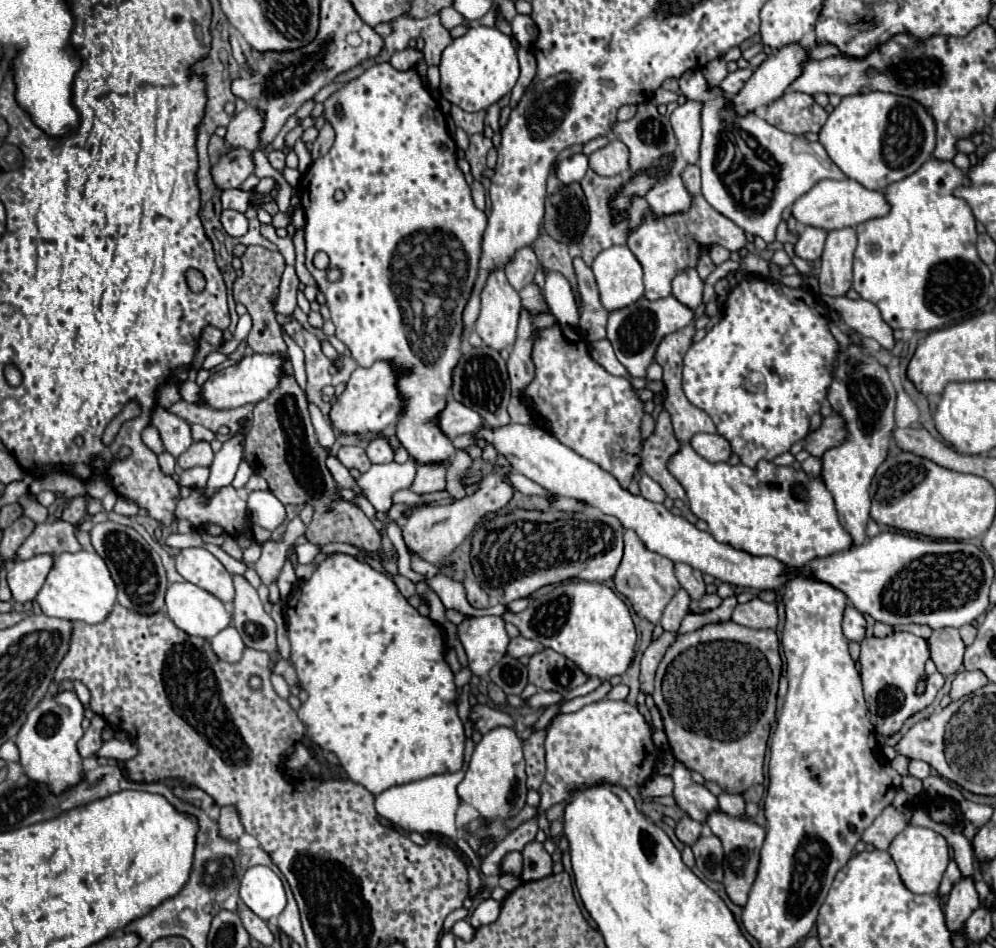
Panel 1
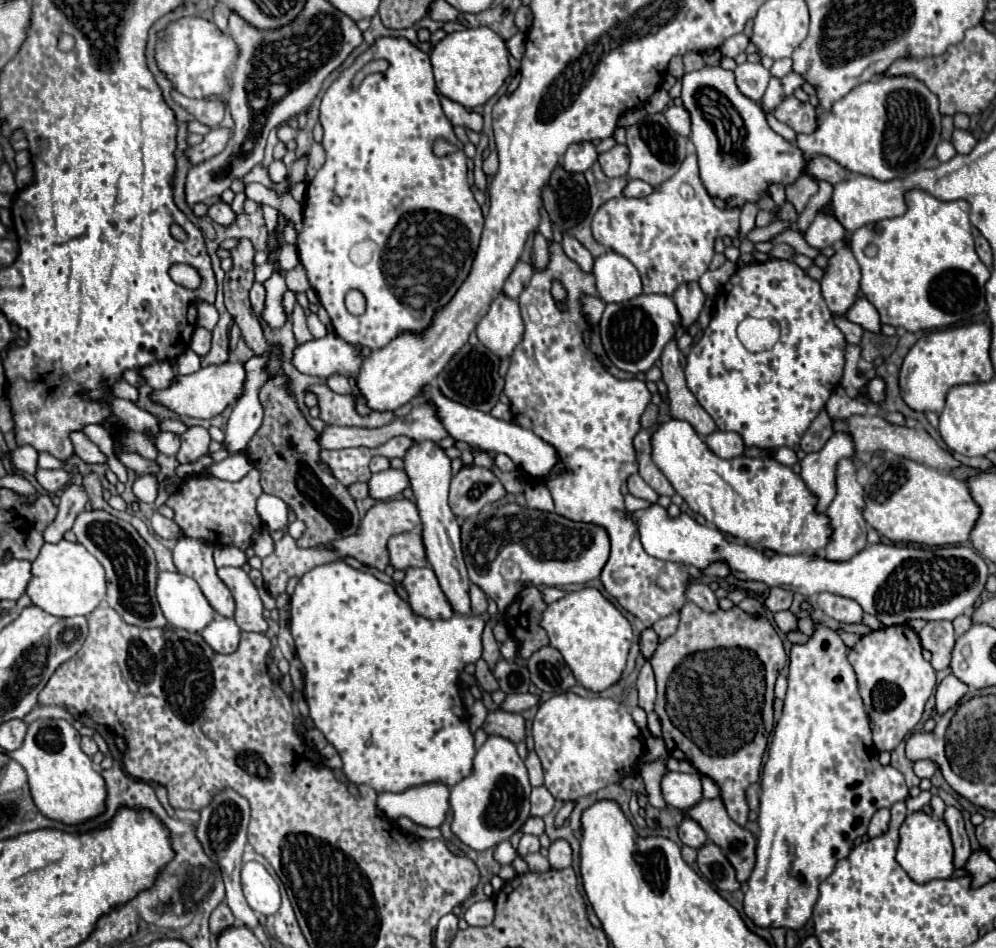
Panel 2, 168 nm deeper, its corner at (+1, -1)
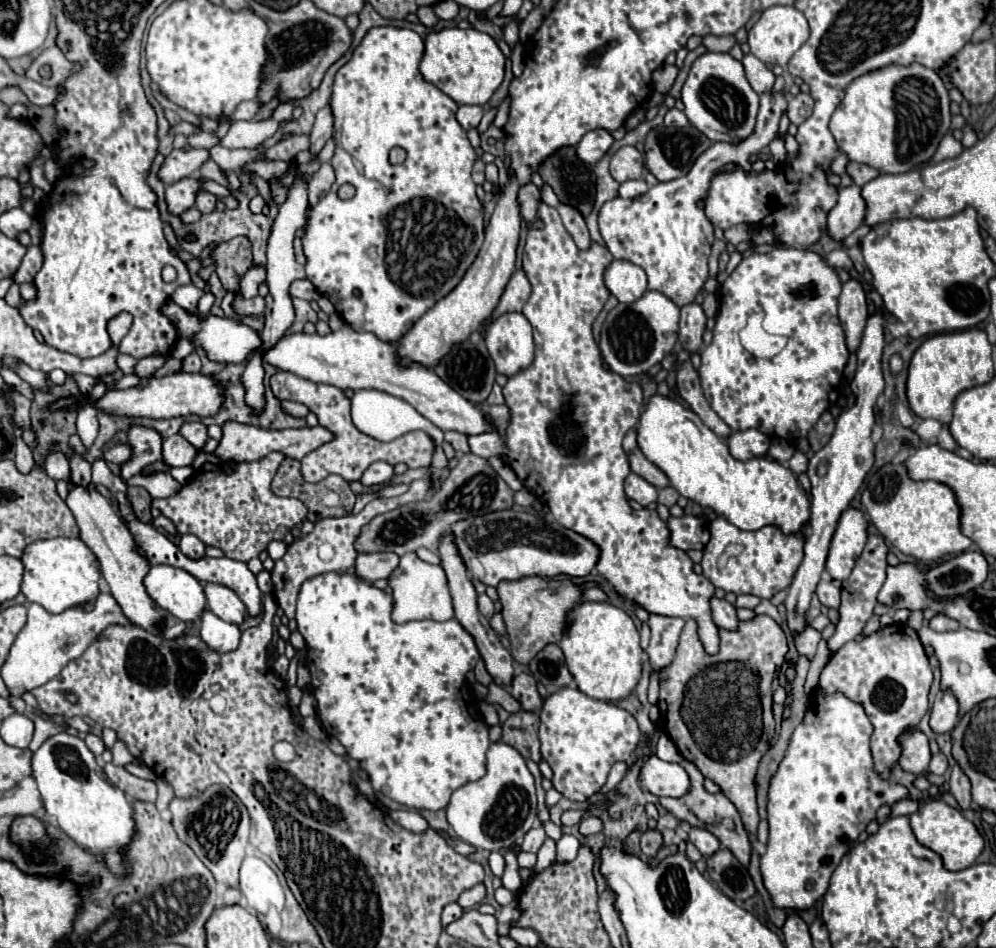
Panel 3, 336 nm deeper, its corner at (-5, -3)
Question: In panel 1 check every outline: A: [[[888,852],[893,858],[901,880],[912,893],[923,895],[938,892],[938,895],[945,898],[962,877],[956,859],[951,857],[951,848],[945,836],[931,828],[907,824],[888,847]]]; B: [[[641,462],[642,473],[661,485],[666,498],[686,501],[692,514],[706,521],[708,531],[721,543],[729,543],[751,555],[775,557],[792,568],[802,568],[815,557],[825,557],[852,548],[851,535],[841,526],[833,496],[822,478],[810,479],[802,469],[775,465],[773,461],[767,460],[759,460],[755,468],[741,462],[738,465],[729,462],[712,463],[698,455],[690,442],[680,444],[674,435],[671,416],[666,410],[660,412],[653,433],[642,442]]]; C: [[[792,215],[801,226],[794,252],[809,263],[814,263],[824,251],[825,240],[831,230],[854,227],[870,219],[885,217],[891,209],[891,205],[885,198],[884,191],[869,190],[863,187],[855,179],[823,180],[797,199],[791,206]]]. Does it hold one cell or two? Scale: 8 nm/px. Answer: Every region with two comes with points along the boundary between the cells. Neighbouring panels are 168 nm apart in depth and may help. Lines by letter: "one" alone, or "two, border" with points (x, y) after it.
A: two, border (951, 857), (941, 877), (938, 891)
B: two, border (680, 444), (677, 450), (669, 457), (666, 467), (668, 472), (682, 487), (686, 500)
C: two, border (801, 227), (804, 225), (819, 226), (827, 232)

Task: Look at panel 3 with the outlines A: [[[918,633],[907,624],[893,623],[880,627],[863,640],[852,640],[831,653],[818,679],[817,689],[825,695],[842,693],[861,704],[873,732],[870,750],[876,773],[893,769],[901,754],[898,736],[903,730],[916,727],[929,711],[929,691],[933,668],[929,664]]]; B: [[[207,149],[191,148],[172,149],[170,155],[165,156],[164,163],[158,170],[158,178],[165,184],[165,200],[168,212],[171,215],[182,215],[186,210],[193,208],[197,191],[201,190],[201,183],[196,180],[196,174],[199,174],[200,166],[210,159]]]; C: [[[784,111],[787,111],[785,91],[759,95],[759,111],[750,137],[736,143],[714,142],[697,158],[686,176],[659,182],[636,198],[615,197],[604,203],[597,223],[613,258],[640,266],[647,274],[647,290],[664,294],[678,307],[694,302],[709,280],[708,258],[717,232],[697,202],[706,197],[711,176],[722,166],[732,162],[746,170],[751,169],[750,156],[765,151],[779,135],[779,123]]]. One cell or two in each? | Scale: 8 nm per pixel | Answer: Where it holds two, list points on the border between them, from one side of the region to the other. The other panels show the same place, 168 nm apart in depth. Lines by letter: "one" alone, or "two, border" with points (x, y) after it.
A: one
B: two, border (194, 177), (184, 177), (166, 185)
C: one

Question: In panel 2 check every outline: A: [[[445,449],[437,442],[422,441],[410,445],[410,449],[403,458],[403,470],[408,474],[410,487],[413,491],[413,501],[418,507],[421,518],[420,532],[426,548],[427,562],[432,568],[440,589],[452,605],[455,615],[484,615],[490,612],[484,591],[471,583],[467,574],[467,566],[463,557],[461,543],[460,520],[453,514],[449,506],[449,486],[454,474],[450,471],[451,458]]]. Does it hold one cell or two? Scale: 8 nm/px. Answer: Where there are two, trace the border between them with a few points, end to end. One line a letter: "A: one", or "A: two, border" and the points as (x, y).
A: two, border (471, 583), (468, 589), (471, 614)

